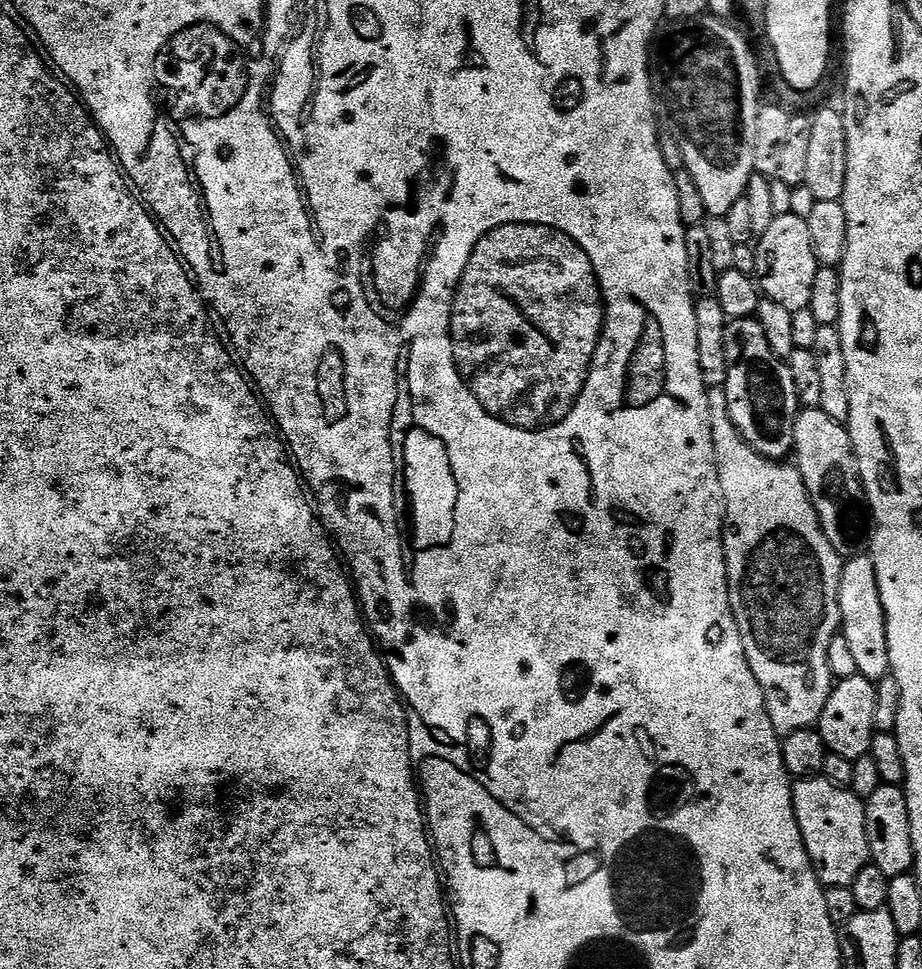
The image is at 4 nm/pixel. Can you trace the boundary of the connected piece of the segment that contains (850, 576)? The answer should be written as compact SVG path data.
M871 555L853 556L840 569L840 626L850 646L857 673L873 682L889 675L888 631Z

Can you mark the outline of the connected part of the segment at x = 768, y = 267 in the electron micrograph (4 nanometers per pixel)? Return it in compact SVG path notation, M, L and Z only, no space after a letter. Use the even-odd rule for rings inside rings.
M794 215L776 216L774 222L770 222L770 230L758 238L755 250L754 280L759 291L792 313L807 308L818 267L808 221Z

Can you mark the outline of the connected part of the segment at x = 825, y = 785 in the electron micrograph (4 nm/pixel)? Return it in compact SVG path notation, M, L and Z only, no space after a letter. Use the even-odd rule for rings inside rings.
M823 778L797 779L792 786L792 801L816 877L829 888L851 888L854 878L858 878L858 870L862 870L870 862L864 801L851 790L834 786Z

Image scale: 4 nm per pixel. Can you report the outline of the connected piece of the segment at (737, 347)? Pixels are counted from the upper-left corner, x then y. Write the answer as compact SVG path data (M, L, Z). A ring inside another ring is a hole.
M753 317L729 319L724 349L728 373L723 389L732 425L758 454L768 460L787 461L794 452L794 422L802 407L787 363L775 356L762 326Z

